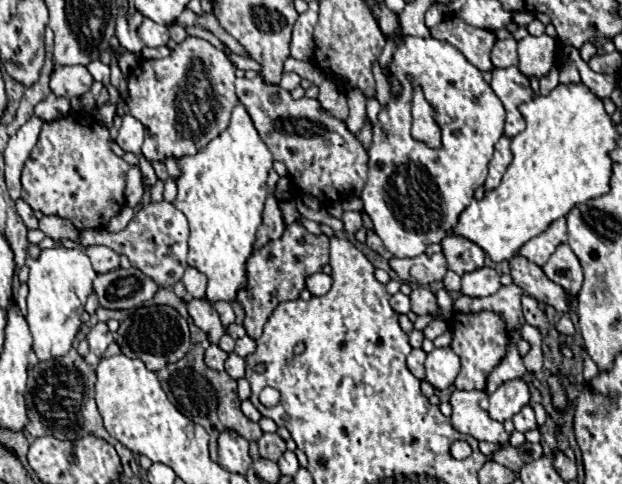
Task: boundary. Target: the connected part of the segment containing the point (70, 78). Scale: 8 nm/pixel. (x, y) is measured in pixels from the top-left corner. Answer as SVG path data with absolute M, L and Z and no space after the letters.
M56 66L50 78L50 88L58 98L74 98L86 94L92 88L92 82L94 78L84 66Z

